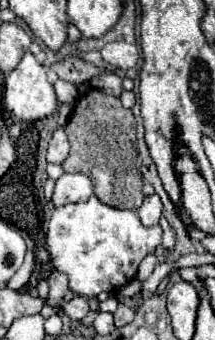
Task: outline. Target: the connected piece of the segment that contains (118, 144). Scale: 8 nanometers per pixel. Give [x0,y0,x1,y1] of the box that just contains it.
[63,88,143,210]

